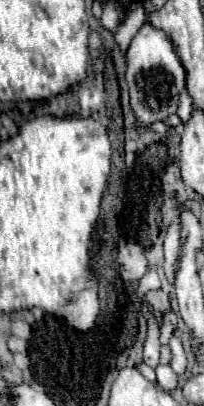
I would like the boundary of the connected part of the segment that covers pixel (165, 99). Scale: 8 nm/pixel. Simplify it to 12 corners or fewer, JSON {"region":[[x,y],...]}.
{"region":[[143,25],[127,49],[139,127],[177,111],[185,69],[167,35]]}

